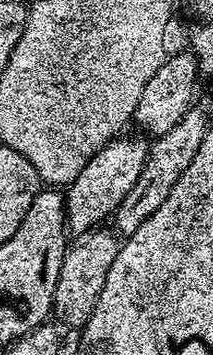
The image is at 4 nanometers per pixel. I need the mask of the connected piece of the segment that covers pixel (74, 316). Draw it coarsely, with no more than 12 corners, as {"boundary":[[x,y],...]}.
{"boundary":[[105,225],[65,248],[53,311],[80,329],[122,240]]}

